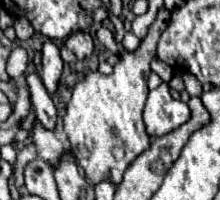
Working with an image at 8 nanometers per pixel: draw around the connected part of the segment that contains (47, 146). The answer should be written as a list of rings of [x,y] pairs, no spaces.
[[[36,118],[34,120],[34,128],[32,128],[32,142],[38,150],[38,156],[42,160],[46,160],[50,166],[56,166],[58,164],[58,158],[62,156],[64,152],[64,146],[60,144],[60,140],[54,136],[52,130],[44,128],[40,124],[40,120]]]

